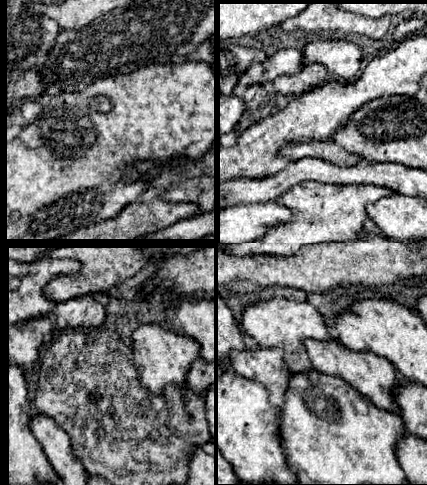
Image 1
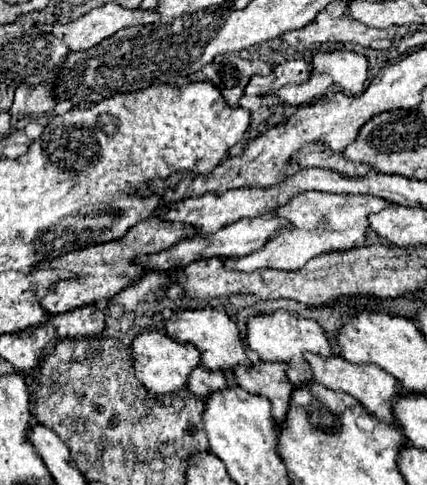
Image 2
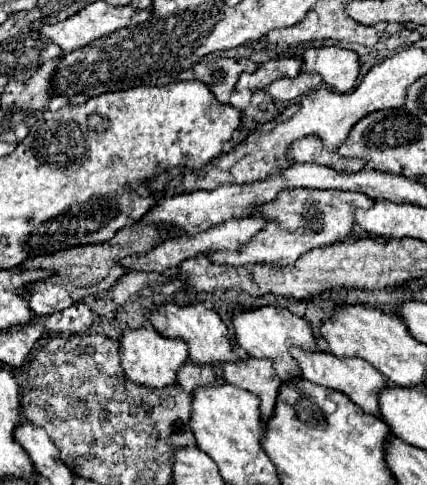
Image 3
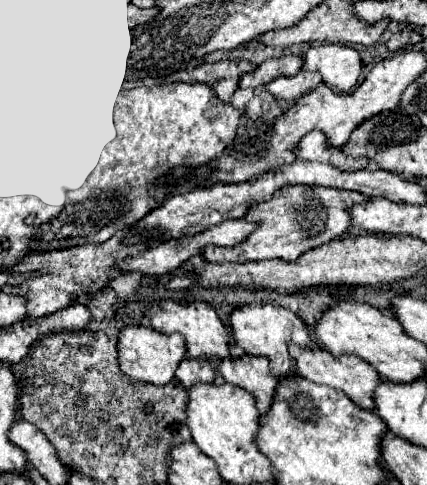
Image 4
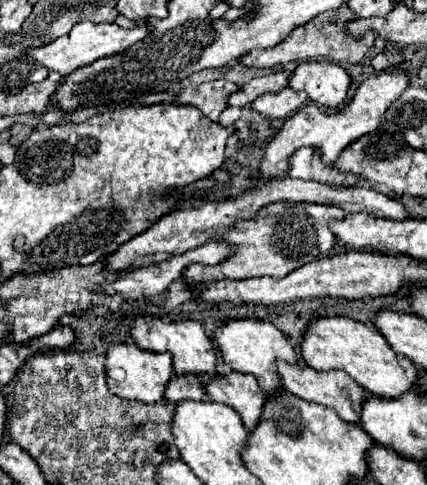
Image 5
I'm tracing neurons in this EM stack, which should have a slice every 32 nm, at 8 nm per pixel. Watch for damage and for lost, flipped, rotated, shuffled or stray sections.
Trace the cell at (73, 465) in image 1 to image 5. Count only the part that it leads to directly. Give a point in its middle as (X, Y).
(14, 459)

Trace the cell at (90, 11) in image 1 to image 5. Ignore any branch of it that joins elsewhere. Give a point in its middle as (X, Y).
(86, 42)

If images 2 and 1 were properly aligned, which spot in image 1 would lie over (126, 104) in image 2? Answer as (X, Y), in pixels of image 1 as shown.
(121, 84)

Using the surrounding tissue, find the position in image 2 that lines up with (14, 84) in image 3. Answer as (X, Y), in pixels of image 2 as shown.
(25, 84)

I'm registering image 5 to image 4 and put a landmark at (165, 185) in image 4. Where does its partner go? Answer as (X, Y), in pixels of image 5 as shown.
(152, 206)

